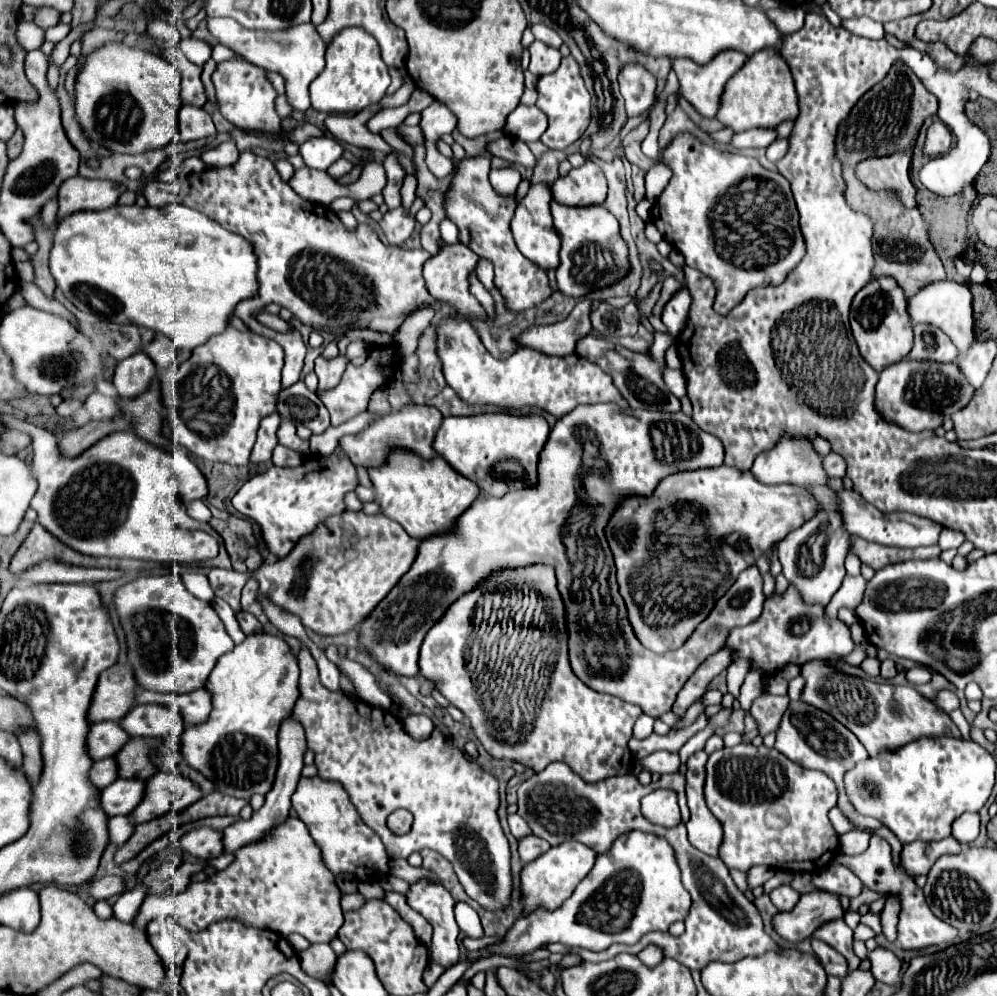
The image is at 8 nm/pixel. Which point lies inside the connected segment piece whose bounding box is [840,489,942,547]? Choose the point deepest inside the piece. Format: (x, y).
(899, 529)

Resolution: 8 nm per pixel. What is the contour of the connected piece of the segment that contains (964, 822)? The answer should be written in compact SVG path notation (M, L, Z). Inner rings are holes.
M964 813L952 823L952 837L958 843L972 843L980 833L980 815L978 813Z

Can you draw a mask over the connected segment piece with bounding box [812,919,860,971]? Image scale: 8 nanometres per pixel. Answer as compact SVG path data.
M832 919L832 921L824 923L824 925L820 925L812 933L812 939L820 939L820 941L828 943L832 949L836 949L844 957L848 957L848 967L852 971L858 969L860 961L852 951L852 929L844 923L844 919Z

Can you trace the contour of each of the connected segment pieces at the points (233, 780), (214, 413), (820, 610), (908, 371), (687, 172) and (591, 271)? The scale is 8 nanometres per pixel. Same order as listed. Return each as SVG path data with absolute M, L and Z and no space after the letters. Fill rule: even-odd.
M266 631L248 635L216 663L206 683L214 709L204 725L188 727L182 733L180 751L184 761L210 779L214 789L224 795L266 795L278 769L278 729L300 695L298 677L298 659L282 635Z
M230 327L222 335L210 337L200 349L192 351L192 357L172 369L160 373L160 385L164 393L164 407L170 411L170 427L174 443L186 447L192 455L206 461L220 461L228 465L248 465L256 431L260 421L276 413L276 401L280 393L280 371L284 367L284 351L272 339L256 333L240 333Z
M790 585L784 593L772 593L764 601L762 615L746 625L734 627L724 641L724 649L730 649L734 657L746 657L752 661L750 669L760 669L764 677L774 675L788 663L808 663L812 659L838 659L854 649L850 629L840 619L830 619L826 607L818 603L806 603L800 591Z
M904 359L888 365L880 373L880 381L876 385L876 407L888 421L908 431L932 431L942 427L952 413L964 409L972 401L974 391L976 389L966 381L956 361L938 363Z
M678 133L664 151L664 163L672 169L672 179L652 209L652 223L668 243L678 249L688 267L708 275L716 285L714 311L728 315L744 295L762 285L780 285L806 253L804 237L798 225L798 211L790 183L774 171L764 169L756 159L734 155L704 145L692 133Z
M552 205L554 227L562 239L560 269L556 269L558 289L566 297L584 297L596 289L610 287L630 271L628 245L620 237L618 219L604 205L566 207ZM618 247L618 253L616 253Z

